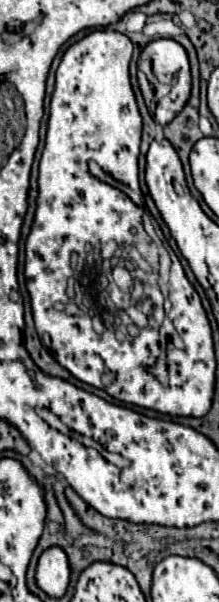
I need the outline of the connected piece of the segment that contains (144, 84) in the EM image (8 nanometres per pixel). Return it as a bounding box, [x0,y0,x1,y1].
[139,70,155,102]

